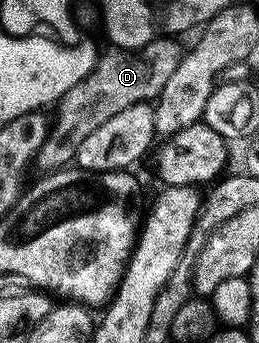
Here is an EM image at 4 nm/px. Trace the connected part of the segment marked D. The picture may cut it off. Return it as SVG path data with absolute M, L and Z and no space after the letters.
M174 35L156 36L143 48L134 50L110 50L98 57L95 69L84 80L77 82L77 86L63 95L61 107L65 110L63 121L54 125L48 140L43 144L42 155L47 156L47 168L58 170L66 168L75 159L75 150L79 143L97 126L109 122L121 110L129 110L129 106L137 106L158 100L161 90L165 90L165 82L177 71L183 61L184 45L178 44Z

